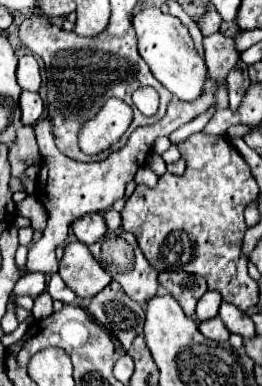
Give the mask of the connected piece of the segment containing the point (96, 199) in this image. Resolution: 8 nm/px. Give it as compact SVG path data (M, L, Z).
M206 78L204 84L204 92L200 96L200 100L192 100L192 102L182 102L182 100L172 100L168 104L166 110L166 118L158 124L152 126L144 126L142 130L136 130L134 136L128 138L126 146L118 152L112 152L106 160L102 162L76 162L64 154L58 152L56 144L54 144L54 136L52 136L52 120L48 116L44 116L36 126L36 140L38 140L38 148L40 148L40 156L42 156L42 166L46 170L46 184L44 184L44 198L42 204L48 212L48 224L46 230L42 234L42 238L30 246L28 252L28 272L44 272L44 274L54 274L58 272L58 260L56 260L56 246L62 244L68 236L68 228L70 224L90 212L104 212L108 208L112 208L112 204L116 200L120 200L124 196L124 190L128 186L128 182L134 180L136 170L146 162L146 158L152 152L152 144L156 142L156 138L160 136L170 136L178 126L194 120L196 116L208 112L210 108L214 108L214 92L218 88L218 82L212 78Z

